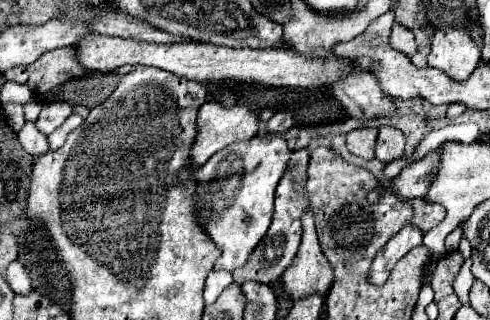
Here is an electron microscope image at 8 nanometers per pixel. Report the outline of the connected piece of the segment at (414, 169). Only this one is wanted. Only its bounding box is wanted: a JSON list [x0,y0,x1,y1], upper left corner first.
[394,147,442,199]

